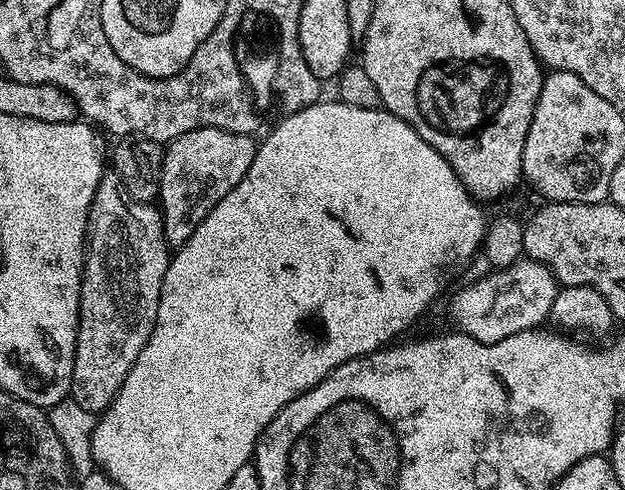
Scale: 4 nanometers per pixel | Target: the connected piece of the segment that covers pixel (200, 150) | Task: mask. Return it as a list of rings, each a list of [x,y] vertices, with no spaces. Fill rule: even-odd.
[[[216,128],[189,130],[189,134],[181,134],[164,147],[157,207],[163,213],[163,233],[172,249],[189,242],[209,210],[245,178],[249,166],[253,166],[256,147],[255,136]]]

